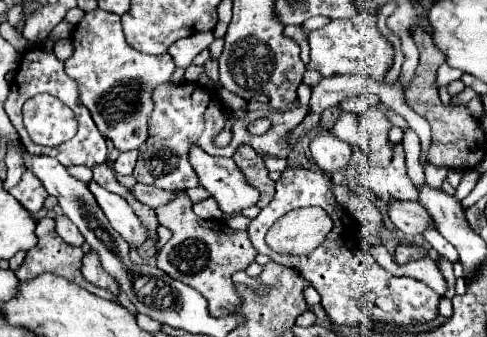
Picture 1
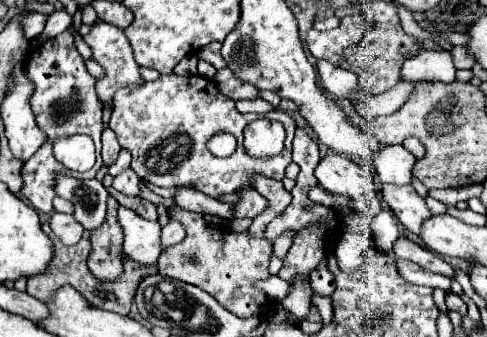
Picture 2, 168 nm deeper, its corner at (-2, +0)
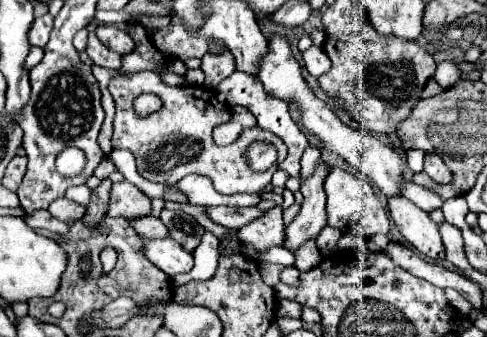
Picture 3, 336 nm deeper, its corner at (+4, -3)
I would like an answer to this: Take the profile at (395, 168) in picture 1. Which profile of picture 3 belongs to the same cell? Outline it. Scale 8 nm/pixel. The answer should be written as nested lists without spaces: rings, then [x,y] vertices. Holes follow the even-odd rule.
[[[388,197],[388,209],[398,231],[410,245],[430,259],[444,257],[444,243],[440,239],[438,225],[428,217],[426,211],[404,197]]]

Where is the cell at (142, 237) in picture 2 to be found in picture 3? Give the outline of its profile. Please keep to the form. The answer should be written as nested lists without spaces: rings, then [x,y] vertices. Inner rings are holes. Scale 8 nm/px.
[[[142,237],[142,253],[156,267],[160,267],[168,277],[190,271],[194,265],[194,257],[170,237],[168,239],[144,239]]]

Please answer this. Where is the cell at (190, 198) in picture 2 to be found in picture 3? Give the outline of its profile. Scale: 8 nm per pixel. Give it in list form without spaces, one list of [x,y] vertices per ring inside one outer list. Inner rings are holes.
[[[206,207],[206,215],[222,227],[240,229],[256,219],[256,215],[262,215],[262,211],[256,207]]]

